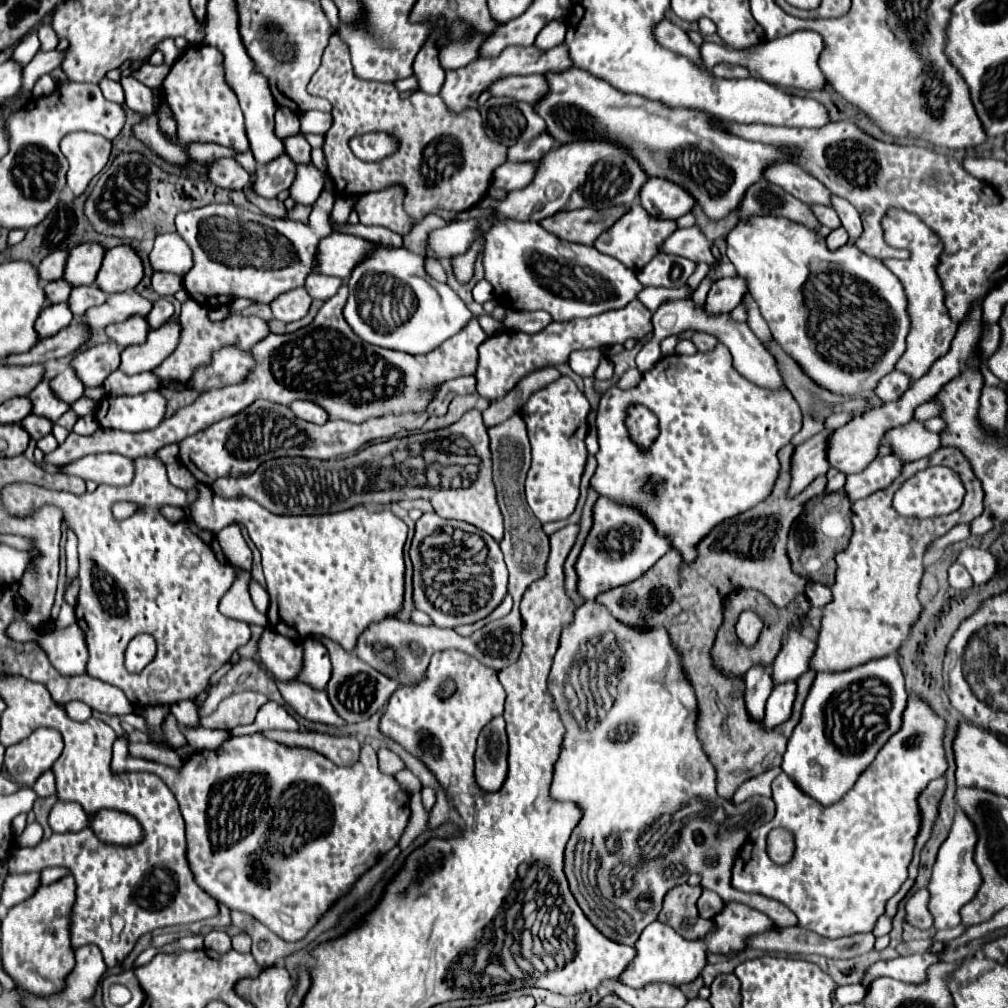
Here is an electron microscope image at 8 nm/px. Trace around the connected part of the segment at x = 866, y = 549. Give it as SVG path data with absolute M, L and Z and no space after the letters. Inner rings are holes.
M940 447L926 459L906 463L890 487L852 503L854 535L850 545L836 555L838 571L836 583L832 585L832 601L822 607L822 625L816 639L816 651L810 659L810 669L816 673L840 673L898 651L902 641L906 641L912 623L920 615L916 593L924 571L922 555L926 547L934 539L946 535L952 527L970 525L972 519L982 515L982 511L982 487L972 473L968 459L954 447ZM932 463L942 463L960 471L960 477L966 477L966 497L962 507L950 515L932 519L908 519L898 515L892 507L892 495L906 477L912 477L916 471L922 471Z

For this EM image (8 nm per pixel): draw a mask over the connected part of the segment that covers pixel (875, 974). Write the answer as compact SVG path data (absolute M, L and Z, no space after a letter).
M932 953L896 957L892 961L878 961L864 973L860 985L864 989L868 989L872 985L872 981L882 975L892 975L894 979L904 979L904 981L907 979L907 983L920 983L922 977L926 975L926 969L936 961L938 961L938 957Z

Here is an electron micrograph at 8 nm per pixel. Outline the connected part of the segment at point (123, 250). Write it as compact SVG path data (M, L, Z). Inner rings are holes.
M120 245L106 251L94 283L104 293L118 293L134 289L140 283L142 275L144 269L136 251L128 245Z

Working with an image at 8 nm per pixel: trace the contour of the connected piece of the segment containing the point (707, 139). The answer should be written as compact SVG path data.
M570 67L560 73L550 71L544 77L548 83L548 91L532 107L546 121L546 133L554 137L558 145L566 145L570 141L586 141L586 139L590 141L602 139L620 145L622 149L630 151L630 155L640 163L642 171L648 177L662 177L666 181L680 185L686 193L690 193L710 221L720 221L728 217L740 205L744 191L752 183L756 183L770 165L792 161L796 157L790 149L782 151L782 145L748 141L730 131L724 131L722 121L718 121L716 117L704 111L680 109L680 107L674 109L674 107L666 107L660 101L650 101L642 95L624 93L578 67Z

